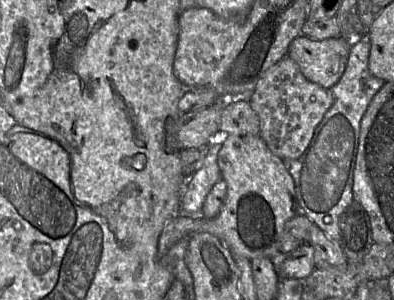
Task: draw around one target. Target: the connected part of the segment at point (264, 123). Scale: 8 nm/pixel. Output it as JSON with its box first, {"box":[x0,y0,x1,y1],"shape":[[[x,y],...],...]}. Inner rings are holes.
{"box":[248,56,334,163],"shape":[[[289,56],[283,57],[265,72],[248,100],[260,120],[260,137],[284,163],[302,156],[316,127],[334,102],[330,89],[307,80]]]}

